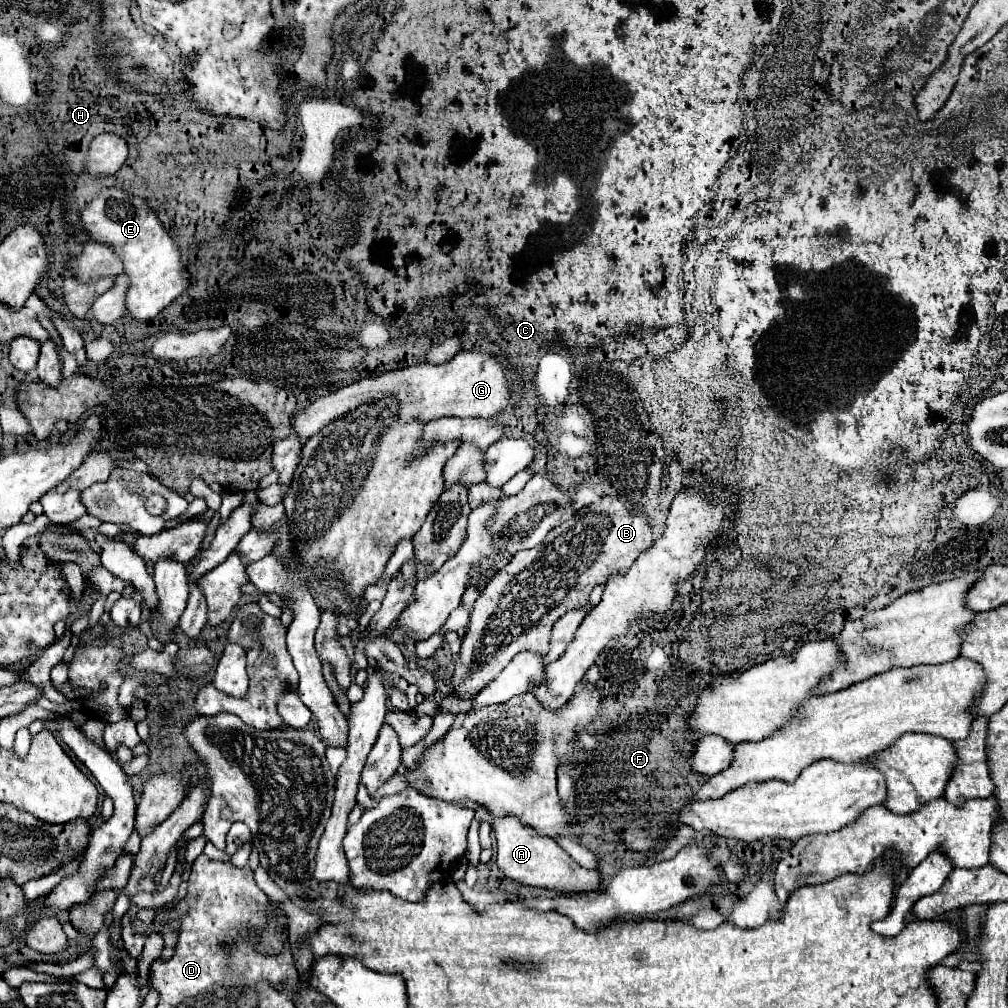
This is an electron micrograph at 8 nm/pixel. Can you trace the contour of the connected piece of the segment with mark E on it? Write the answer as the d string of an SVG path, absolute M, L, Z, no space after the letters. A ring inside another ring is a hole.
M115 187L103 189L81 213L81 225L91 241L109 245L121 257L123 271L129 277L125 313L135 321L151 321L189 287L189 279L181 277L185 265L181 265L181 253L175 241L165 233L151 207L139 197L131 197Z

